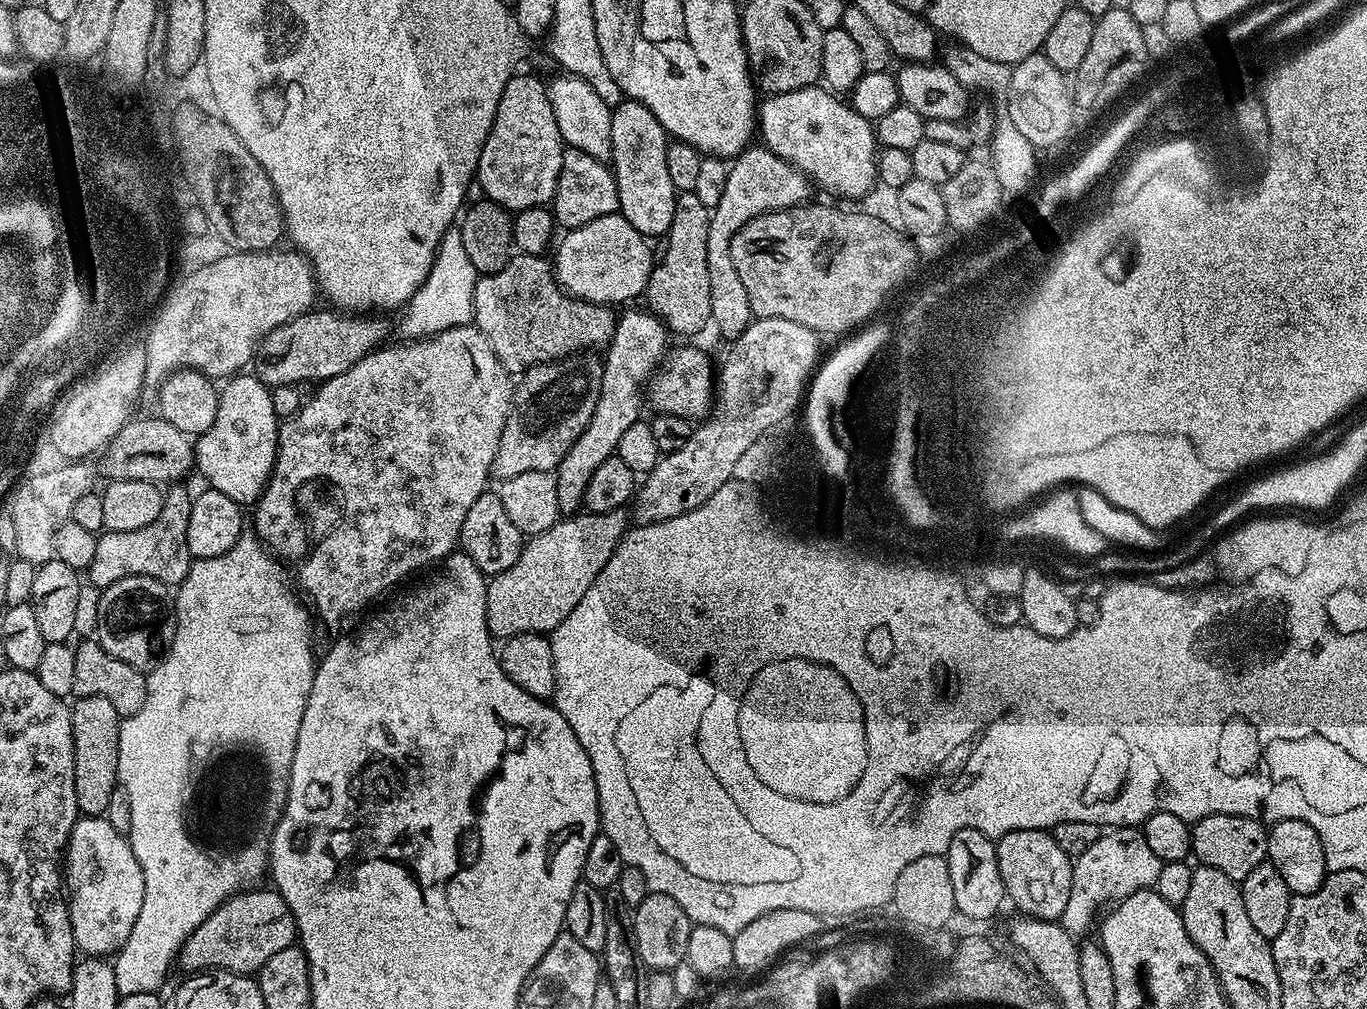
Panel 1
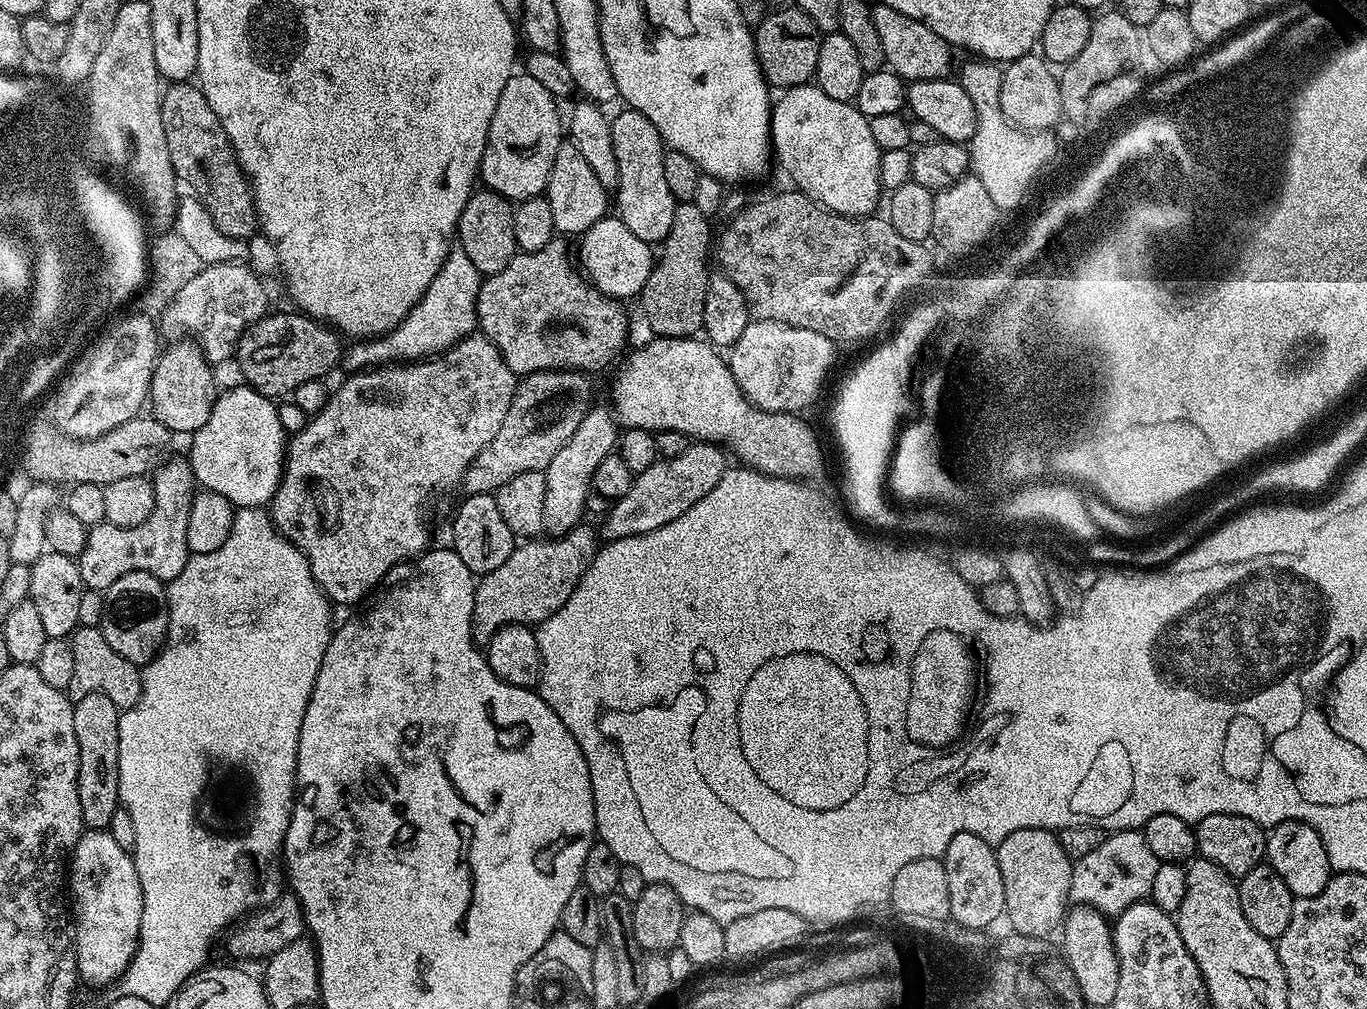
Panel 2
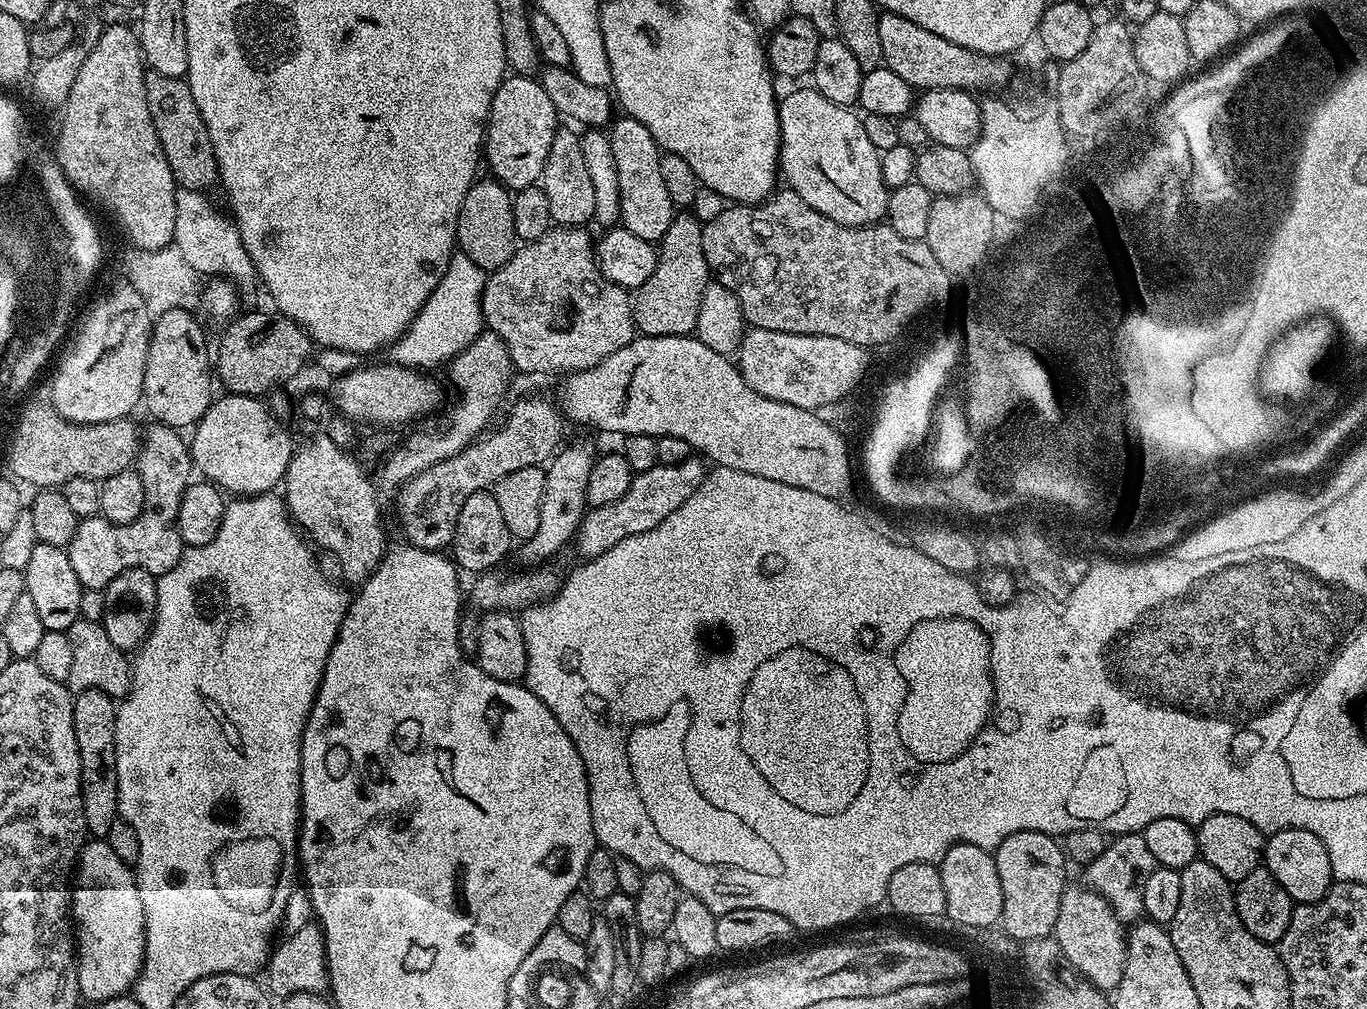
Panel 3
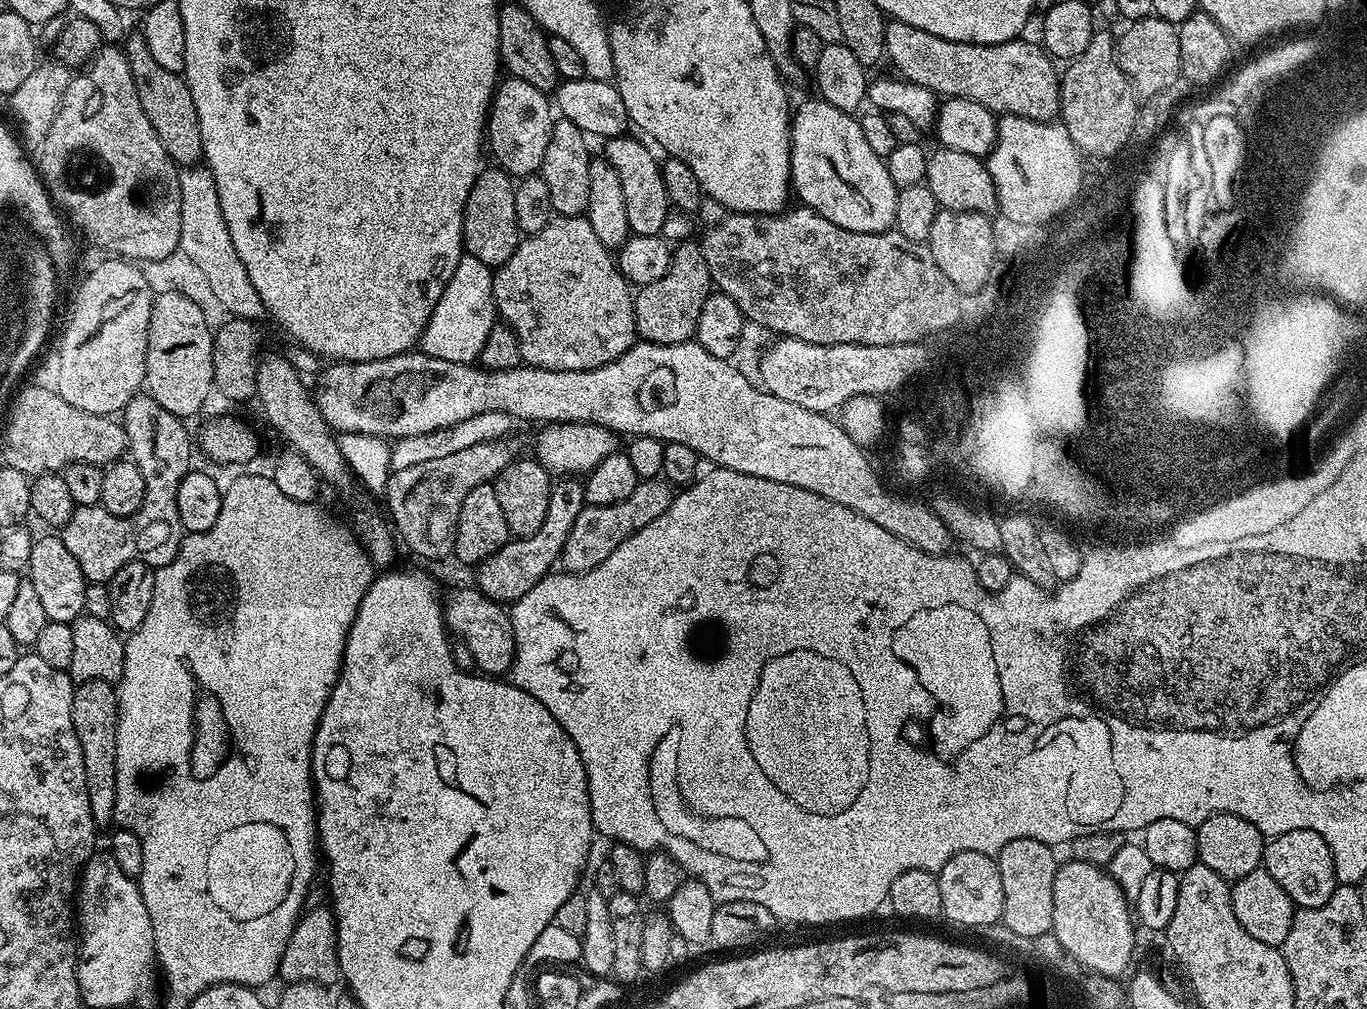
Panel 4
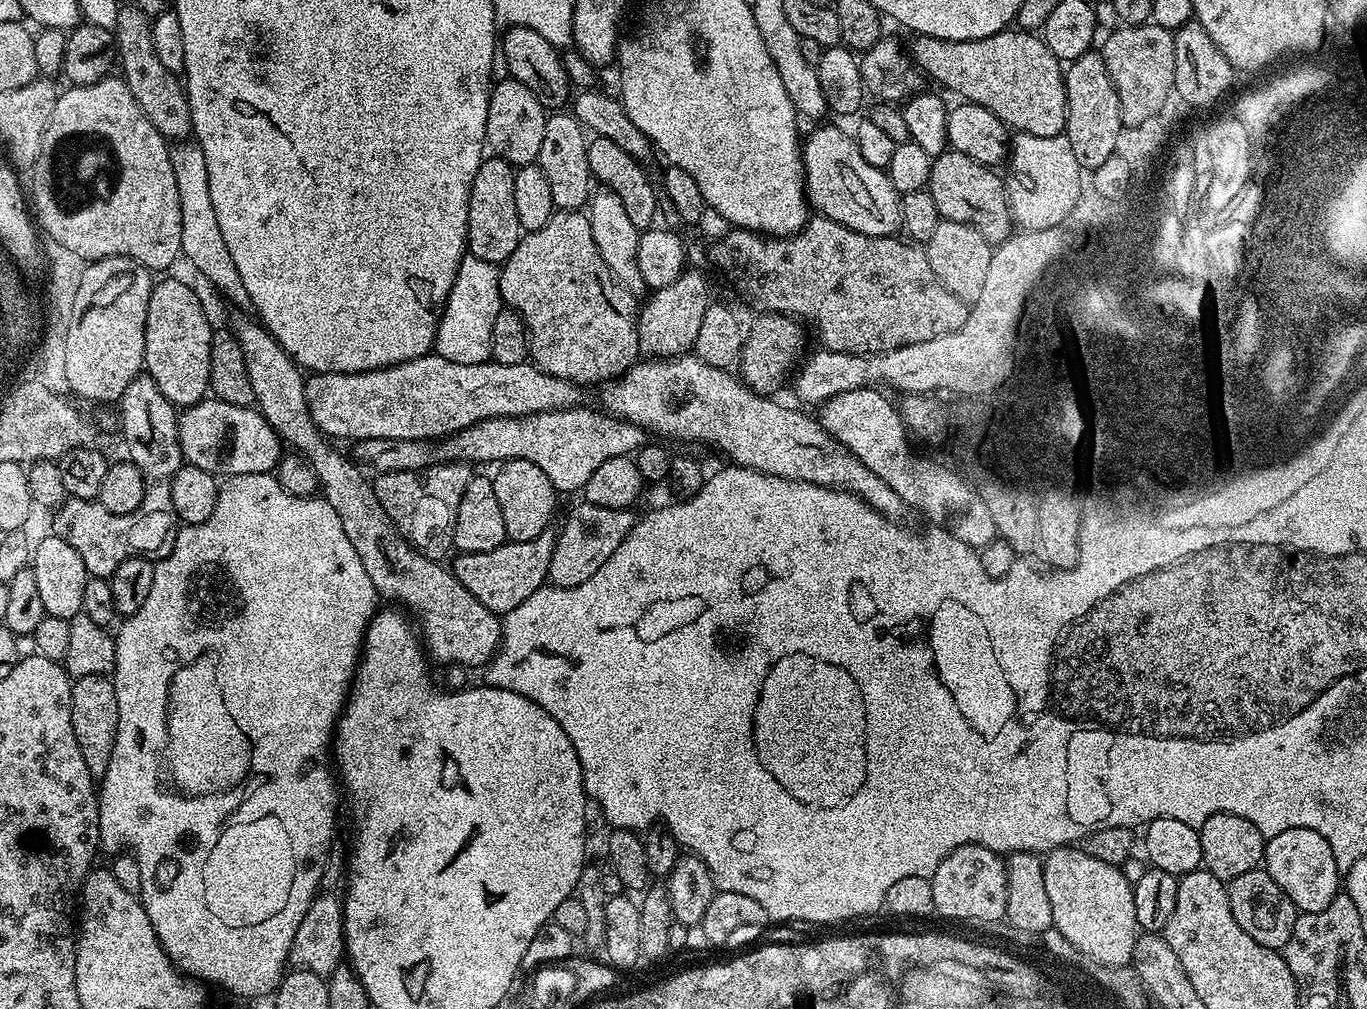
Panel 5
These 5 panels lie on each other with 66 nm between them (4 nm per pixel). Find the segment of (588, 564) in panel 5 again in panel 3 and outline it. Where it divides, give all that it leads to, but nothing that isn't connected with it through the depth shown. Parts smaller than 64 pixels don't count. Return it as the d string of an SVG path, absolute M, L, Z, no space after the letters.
M689 458L681 464L658 463L650 470L637 472L630 482L630 490L618 498L618 502L610 502L610 506L589 508L584 514L584 521L576 532L574 548L581 552L581 557L591 558L598 554L606 554L606 550L618 546L625 538L634 538L634 534L646 534L646 530L654 530L658 522L666 518L666 514L674 514L690 494L704 481L706 475L705 461L700 458Z

